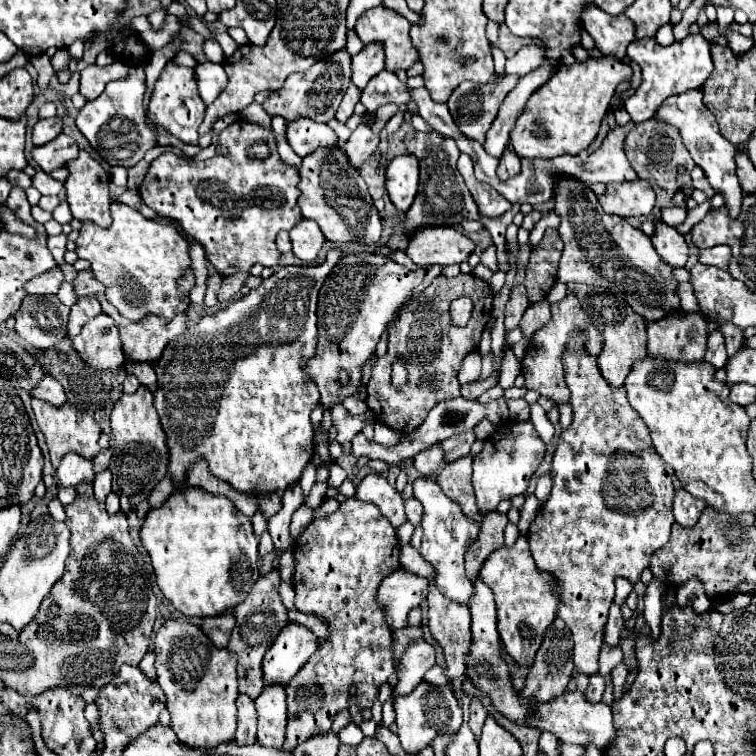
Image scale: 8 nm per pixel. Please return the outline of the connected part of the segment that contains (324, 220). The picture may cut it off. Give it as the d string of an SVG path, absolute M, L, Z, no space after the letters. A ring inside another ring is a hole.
M342 148L338 150L324 150L310 154L304 158L300 166L300 190L302 196L298 200L300 212L304 218L314 220L326 240L342 244L342 242L360 242L364 246L374 246L380 240L382 224L376 206L368 194L368 186L362 180L358 170L348 166Z

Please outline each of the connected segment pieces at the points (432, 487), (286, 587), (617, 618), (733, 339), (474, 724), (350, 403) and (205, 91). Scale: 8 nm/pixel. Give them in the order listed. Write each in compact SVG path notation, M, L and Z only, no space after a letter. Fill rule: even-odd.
M418 478L414 482L414 498L418 498L424 506L424 518L422 518L424 538L422 538L420 554L436 570L434 584L438 586L438 590L444 596L452 598L454 602L468 604L468 598L472 596L474 586L468 582L468 578L464 574L464 554L466 554L468 546L476 540L476 536L480 532L480 524L466 518L464 512L460 510L460 506L454 500L450 500L432 478ZM438 550L442 550L442 552L438 554Z
M281 582L279 594L283 605L290 610L296 609L294 604L295 592L291 583Z
M612 604L608 624L606 624L606 644L610 644L610 646L620 644L620 632L622 630L624 630L624 618L622 618L620 606Z
M726 323L722 324L719 330L724 335L726 350L729 357L736 354L736 352L744 346L744 330L740 330L738 326L732 323ZM726 328L728 328L728 330L726 330Z
M474 700L472 704L470 704L470 718L468 718L468 726L470 726L470 730L474 732L474 736L476 738L480 738L480 732L482 732L482 726L484 726L484 720L486 720L486 710L484 710L484 706L478 702L478 700Z
M352 394L352 396L348 396L344 402L344 408L350 412L350 414L364 414L364 412L368 412L368 406L366 406L366 402L358 396L358 394Z
M212 62L196 66L196 80L204 104L212 104L228 82L222 64L212 64Z

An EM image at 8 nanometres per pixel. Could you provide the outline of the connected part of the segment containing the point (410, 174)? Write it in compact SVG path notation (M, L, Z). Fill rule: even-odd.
M412 154L396 156L386 168L386 190L390 202L406 212L418 190L418 160Z

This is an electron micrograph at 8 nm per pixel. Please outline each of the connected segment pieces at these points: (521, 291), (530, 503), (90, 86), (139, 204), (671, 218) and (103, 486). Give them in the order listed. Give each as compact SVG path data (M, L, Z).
M512 286L510 290L510 300L506 304L506 330L512 330L518 326L518 322L522 320L522 314L526 312L526 308L530 306L530 300L526 298L526 288L520 286Z
M532 494L532 496L526 496L526 502L524 502L522 510L520 510L520 516L522 516L520 522L518 522L518 530L520 530L520 532L528 532L528 526L530 526L530 522L534 520L538 508L540 508L540 502L536 500L536 496L534 496L534 494Z
M114 62L110 66L96 66L96 64L86 66L80 72L80 94L86 100L94 100L104 92L108 82L120 80L126 76L128 76L128 66L122 62Z
M126 190L122 196L118 196L116 198L118 202L122 202L122 204L126 204L126 206L130 206L130 208L134 208L134 210L138 210L142 216L146 216L146 218L154 218L154 216L158 216L154 210L148 210L148 206L144 204L144 200L140 198L140 194L136 192L136 190Z
M672 206L672 208L662 210L662 222L666 222L668 226L682 224L684 222L684 216L686 216L686 210L684 208L678 208L678 206Z
M104 470L100 476L96 476L94 478L94 498L98 500L98 502L104 502L106 500L106 496L110 494L110 482L112 482L112 476L108 474L108 470Z

